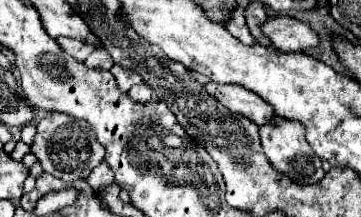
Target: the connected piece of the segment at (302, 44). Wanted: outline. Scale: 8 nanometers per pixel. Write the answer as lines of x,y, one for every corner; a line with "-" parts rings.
291,16
269,18
263,24
263,32
281,52
305,52
319,46
319,36
313,32
313,28
307,22

